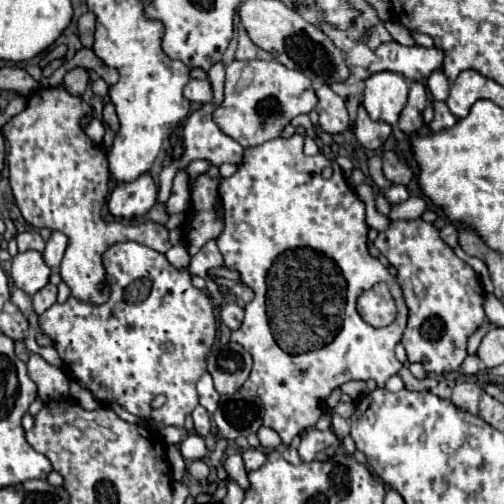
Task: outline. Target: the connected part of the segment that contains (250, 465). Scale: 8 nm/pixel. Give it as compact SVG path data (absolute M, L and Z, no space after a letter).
M247 449L247 451L241 453L241 457L243 457L243 463L245 463L245 471L247 473L259 469L267 461L267 455L263 451L259 451L259 449Z

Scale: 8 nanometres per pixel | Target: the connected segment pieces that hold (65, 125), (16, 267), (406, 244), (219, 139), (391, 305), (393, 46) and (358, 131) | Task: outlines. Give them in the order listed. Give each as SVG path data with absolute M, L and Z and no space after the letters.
M63 87L55 89L39 89L27 99L27 107L23 113L15 115L5 127L3 135L9 143L9 155L7 155L7 167L9 167L9 183L15 195L15 201L19 201L19 211L23 219L41 229L55 229L61 231L69 237L69 247L65 251L65 257L61 261L61 279L69 285L71 295L77 297L79 301L85 301L89 305L103 305L109 299L109 289L105 289L105 267L101 265L103 253L119 241L137 241L143 243L155 251L165 253L171 243L169 243L169 229L161 223L145 221L145 223L127 223L127 221L113 221L105 223L101 219L101 209L107 201L107 191L109 191L109 167L107 167L107 157L101 153L101 149L83 133L79 119L83 113L91 111L83 99L69 95Z
M25 251L25 253L19 253L17 257L13 257L11 275L13 275L13 283L19 289L33 295L49 283L51 269L49 269L49 265L45 265L45 259L41 253Z
M421 217L391 221L389 229L379 233L373 243L397 269L395 281L408 307L409 323L401 339L407 359L421 363L427 373L443 375L459 371L467 357L469 335L485 321L483 289L471 265L461 261L441 239L439 229Z
M217 61L213 63L213 67L209 69L209 81L213 85L213 101L203 105L201 109L193 111L187 119L187 125L183 127L183 153L179 157L175 157L167 167L163 167L161 175L159 175L159 201L167 201L169 199L169 193L171 193L171 183L173 183L173 177L177 175L177 171L185 169L191 161L195 159L205 159L209 161L211 165L223 165L223 163L239 163L241 161L241 155L243 155L243 147L233 141L231 137L227 137L217 125L215 121L211 119L211 113L213 109L223 101L223 81L225 81L225 65L223 61Z
M381 283L371 291L365 291L357 301L359 315L373 327L385 327L391 325L397 317L395 299L389 293L387 285Z
M391 41L375 51L375 61L369 65L369 71L393 71L409 81L425 81L435 69L441 69L441 61L445 61L445 53L437 47L403 47Z
M363 107L357 111L357 121L355 121L355 137L365 149L381 149L383 143L389 139L391 127L387 123L373 121Z

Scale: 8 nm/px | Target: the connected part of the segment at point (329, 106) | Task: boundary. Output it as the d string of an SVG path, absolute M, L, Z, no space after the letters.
M329 85L317 89L317 97L319 103L315 111L319 113L319 127L331 135L343 133L349 127L349 113L345 101L337 93L333 93Z

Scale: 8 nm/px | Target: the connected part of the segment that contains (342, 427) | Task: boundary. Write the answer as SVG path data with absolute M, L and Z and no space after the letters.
M333 415L333 417L331 417L331 427L333 427L333 433L335 433L339 439L343 439L345 435L349 435L349 421L343 419L343 417L339 417L339 415Z

